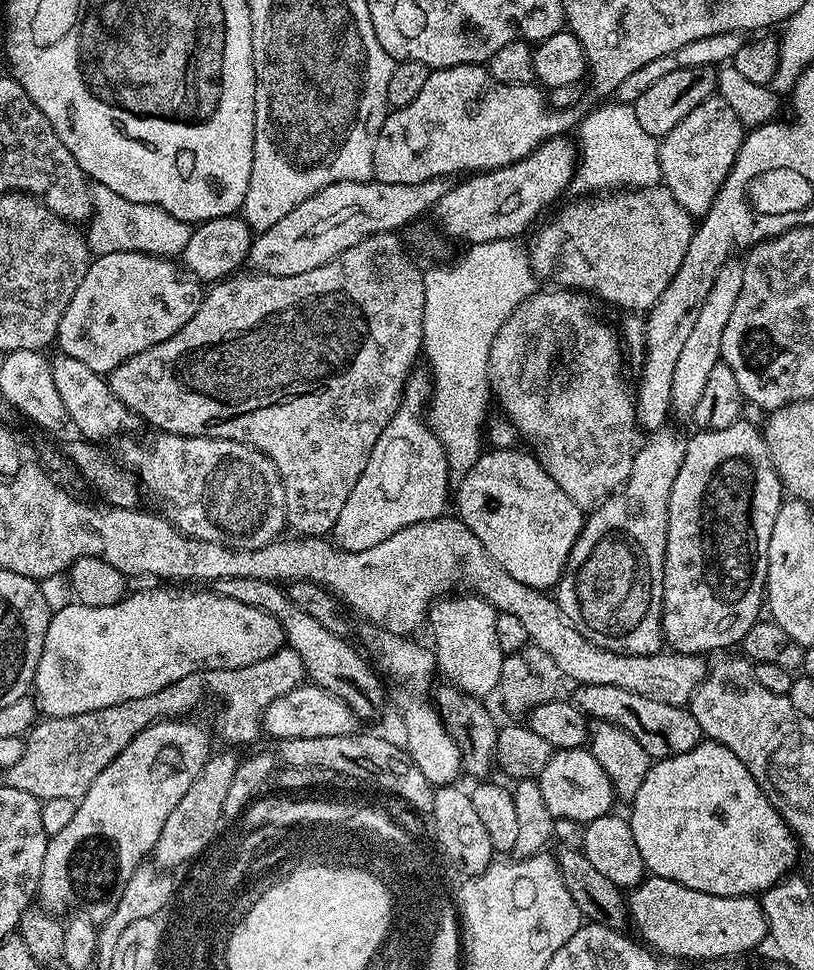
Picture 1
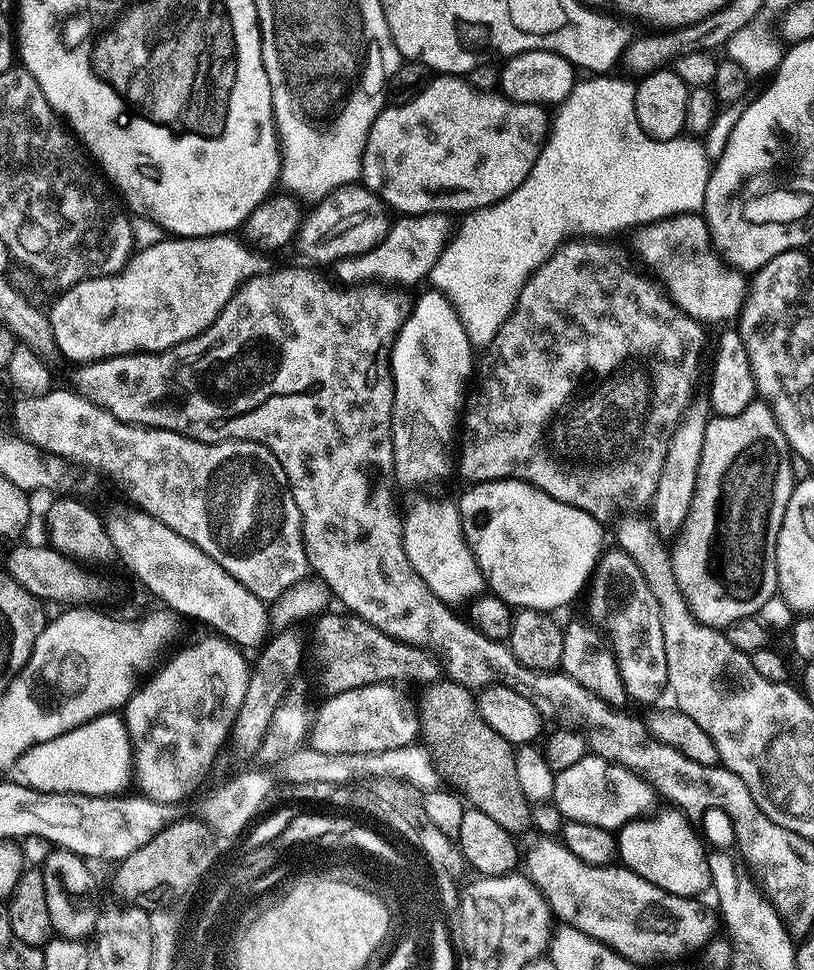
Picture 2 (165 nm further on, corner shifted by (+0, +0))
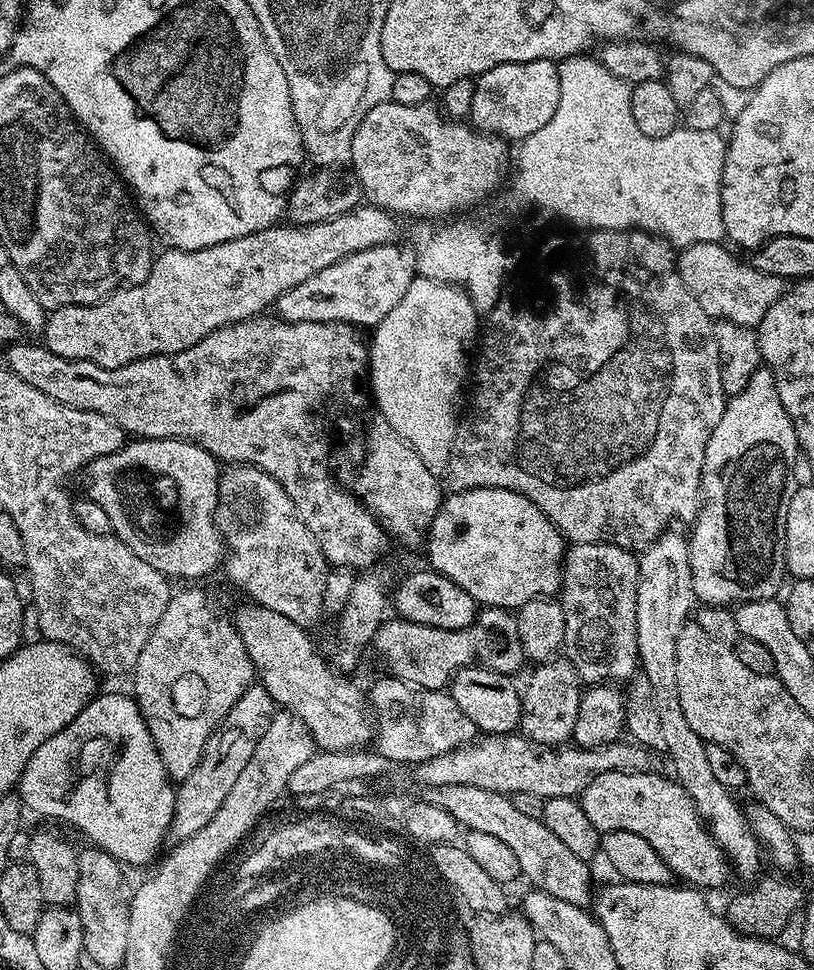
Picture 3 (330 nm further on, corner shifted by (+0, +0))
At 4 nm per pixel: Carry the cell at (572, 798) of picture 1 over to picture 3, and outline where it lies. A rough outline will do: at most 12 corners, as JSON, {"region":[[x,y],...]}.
{"region":[[660,772],[598,774],[601,832],[646,838],[697,890],[733,875],[690,794]]}

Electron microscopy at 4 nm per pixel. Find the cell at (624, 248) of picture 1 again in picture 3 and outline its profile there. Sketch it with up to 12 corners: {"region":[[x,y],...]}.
{"region":[[723,243],[683,249],[686,290],[713,321],[756,328],[786,282]]}

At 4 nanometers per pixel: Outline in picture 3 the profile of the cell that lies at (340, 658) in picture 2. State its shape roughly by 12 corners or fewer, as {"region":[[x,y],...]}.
{"region":[[481,607],[462,630],[388,618],[375,648],[395,679],[447,689],[473,665],[516,674],[518,622]]}

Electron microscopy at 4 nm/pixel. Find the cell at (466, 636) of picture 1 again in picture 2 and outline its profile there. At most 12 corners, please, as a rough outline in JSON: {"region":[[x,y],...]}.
{"region":[[448,500],[402,520],[410,566],[443,604],[467,605],[484,575]]}

